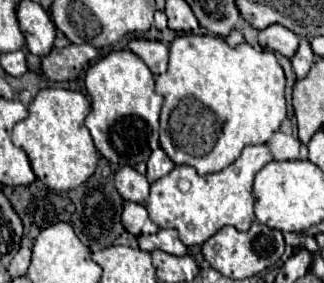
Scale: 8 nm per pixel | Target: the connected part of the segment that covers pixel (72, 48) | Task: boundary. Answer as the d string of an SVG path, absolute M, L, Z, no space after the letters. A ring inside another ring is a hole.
M69 44L67 48L53 48L47 56L41 58L43 76L55 82L75 80L85 64L93 62L97 54L97 48L91 44Z

